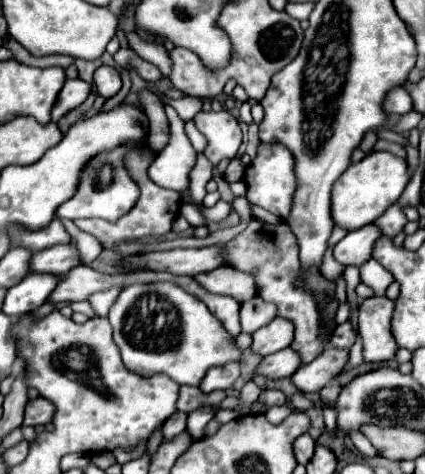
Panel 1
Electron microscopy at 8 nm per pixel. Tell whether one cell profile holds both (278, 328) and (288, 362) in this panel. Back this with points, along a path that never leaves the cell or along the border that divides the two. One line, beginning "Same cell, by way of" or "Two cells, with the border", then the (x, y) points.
Two cells, with the border (264, 357), (269, 356), (270, 354), (274, 354), (274, 352), (279, 352), (284, 348), (290, 347)

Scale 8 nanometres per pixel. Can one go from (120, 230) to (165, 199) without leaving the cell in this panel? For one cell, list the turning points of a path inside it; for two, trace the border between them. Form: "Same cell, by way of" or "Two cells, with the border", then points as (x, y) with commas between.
Same cell, by way of (161, 203)

